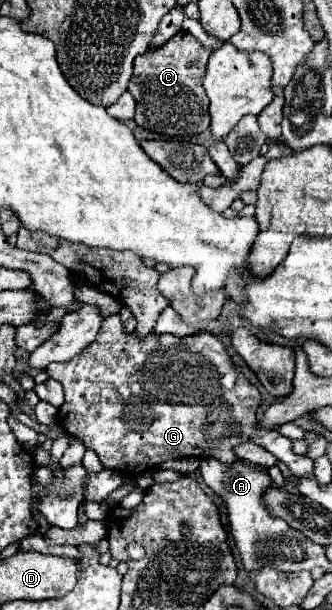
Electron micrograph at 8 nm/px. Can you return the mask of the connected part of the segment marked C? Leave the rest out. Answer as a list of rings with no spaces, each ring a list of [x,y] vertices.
[[[181,31],[161,49],[139,55],[129,81],[129,93],[136,101],[135,123],[147,131],[169,137],[193,137],[203,133],[209,127],[209,99],[201,81],[211,53],[213,49],[203,47],[191,33]]]

